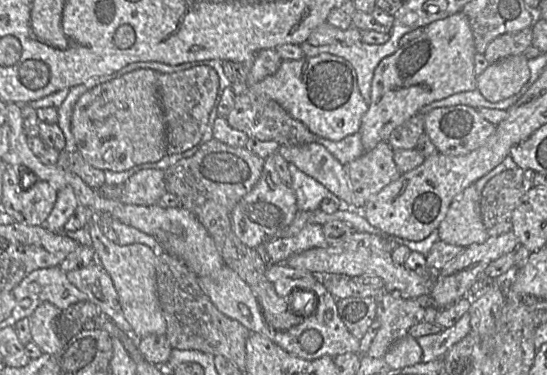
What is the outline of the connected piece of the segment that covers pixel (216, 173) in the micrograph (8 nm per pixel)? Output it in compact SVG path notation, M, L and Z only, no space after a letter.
M214 138L200 145L195 154L183 158L164 171L166 192L179 197L182 207L195 215L212 236L223 262L251 288L261 307L264 319L278 330L288 330L299 324L305 315L293 308L293 293L296 305L302 291L295 290L287 297L279 296L274 284L265 273L269 266L261 248L250 248L236 236L231 215L235 205L255 186L261 177L265 159L243 147L232 147Z

